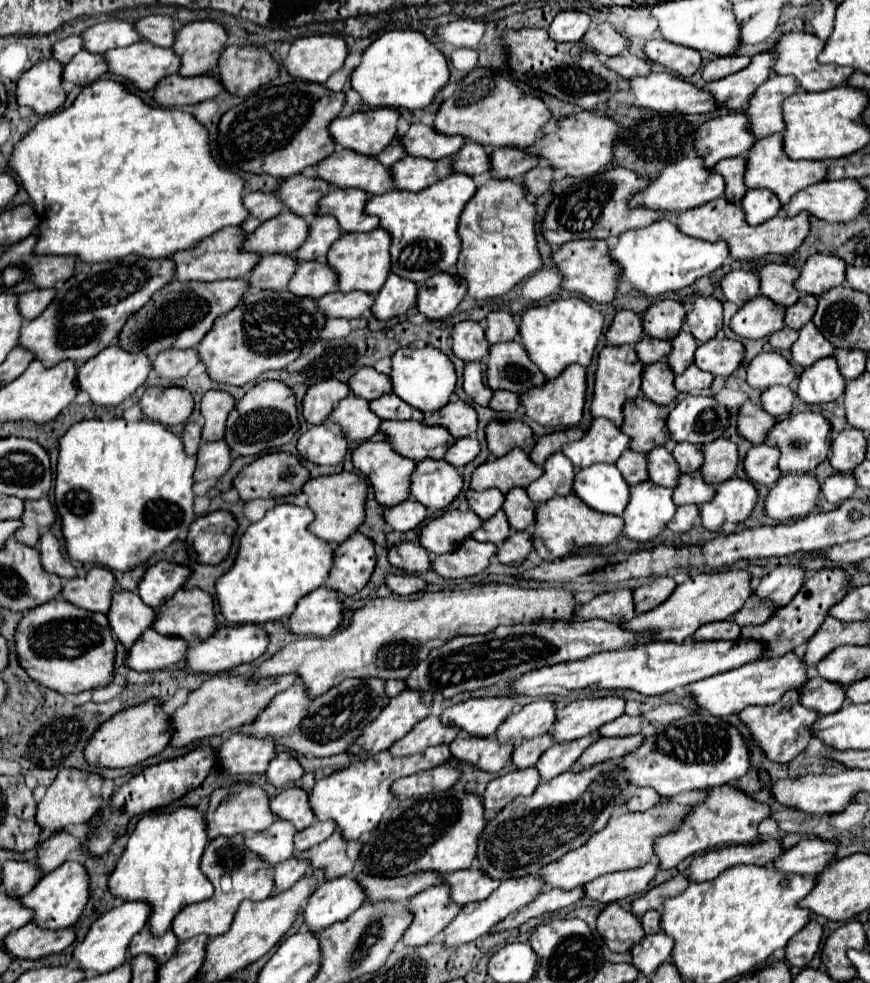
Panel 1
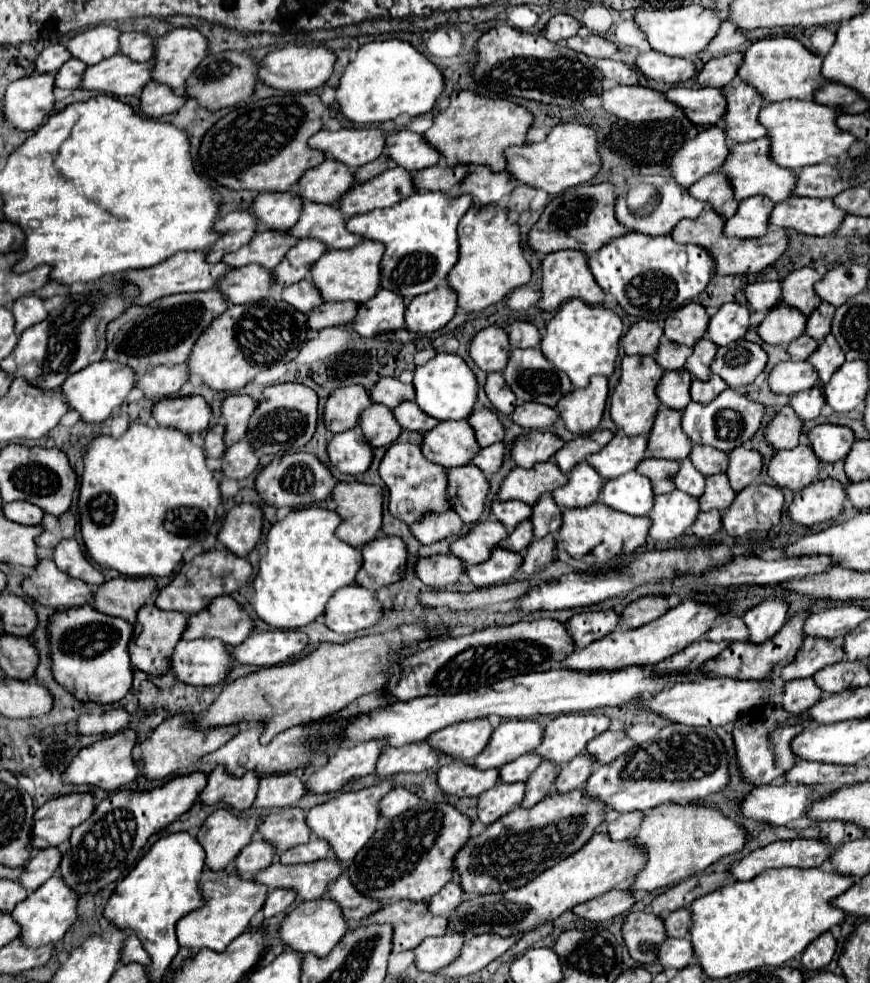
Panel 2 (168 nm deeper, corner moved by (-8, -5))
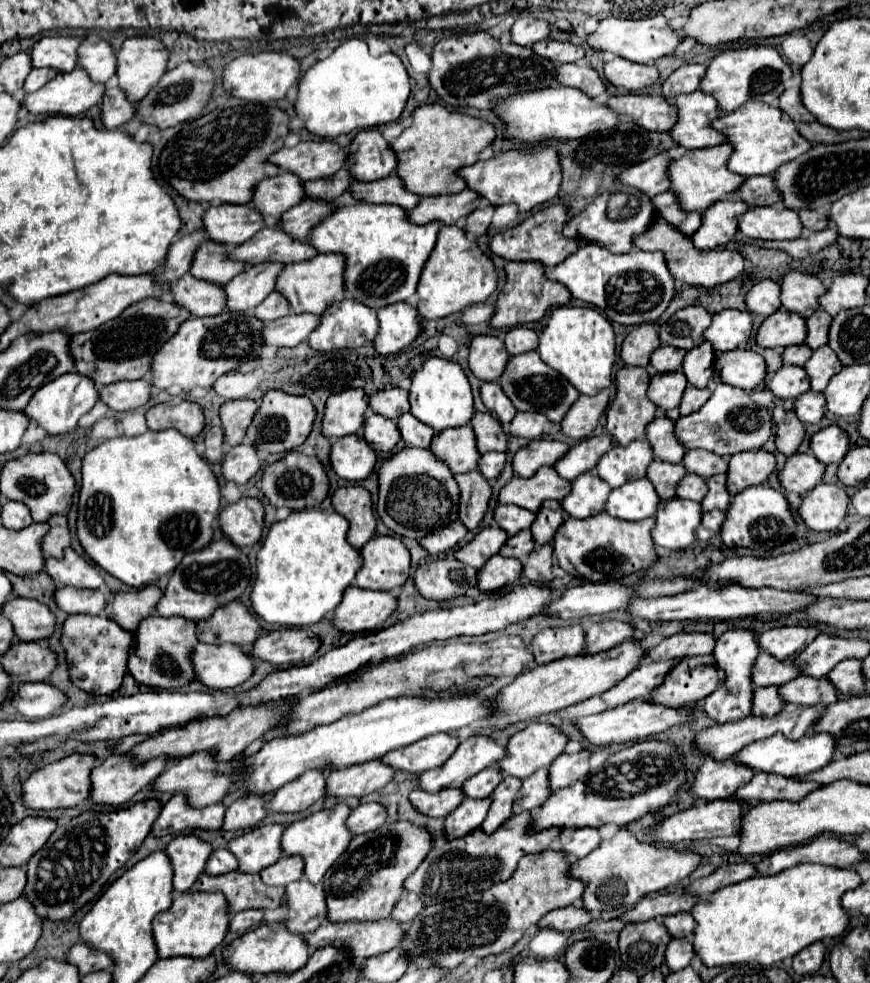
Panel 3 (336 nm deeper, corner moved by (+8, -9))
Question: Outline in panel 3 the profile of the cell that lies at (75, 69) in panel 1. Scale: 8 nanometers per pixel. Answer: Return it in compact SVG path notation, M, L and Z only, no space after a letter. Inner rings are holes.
M48 67L46 69L32 69L30 75L24 81L24 89L26 89L26 93L34 93L34 91L44 87L54 77L56 77L56 71L48 69Z

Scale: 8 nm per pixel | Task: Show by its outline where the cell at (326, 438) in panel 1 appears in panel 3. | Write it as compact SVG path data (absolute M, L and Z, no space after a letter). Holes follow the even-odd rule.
M348 435L332 445L330 461L338 477L362 481L374 473L378 455L362 435Z

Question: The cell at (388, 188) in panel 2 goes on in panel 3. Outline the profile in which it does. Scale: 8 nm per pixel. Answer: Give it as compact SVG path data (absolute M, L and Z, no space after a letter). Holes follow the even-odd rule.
M304 199L278 219L278 227L292 239L308 241L308 231L324 219L324 215L330 215L332 209L330 203L310 203L310 199Z

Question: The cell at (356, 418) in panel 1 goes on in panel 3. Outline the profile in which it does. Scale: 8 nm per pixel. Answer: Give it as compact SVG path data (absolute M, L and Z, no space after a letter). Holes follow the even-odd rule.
M372 413L370 417L366 417L364 437L368 437L368 443L372 443L372 447L380 453L390 453L402 439L396 421L386 419L378 413Z

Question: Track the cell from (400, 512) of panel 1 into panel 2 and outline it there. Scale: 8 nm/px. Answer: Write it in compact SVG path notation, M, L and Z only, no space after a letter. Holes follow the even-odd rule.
M454 511L426 513L424 519L420 519L420 523L416 521L410 525L410 531L422 545L430 545L430 543L442 541L444 537L448 537L452 533L458 533L462 525L464 523L460 521L460 517Z

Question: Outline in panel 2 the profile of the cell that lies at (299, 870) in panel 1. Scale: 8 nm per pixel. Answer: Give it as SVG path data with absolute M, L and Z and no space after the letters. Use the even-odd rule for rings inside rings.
M272 889L272 891L268 893L268 899L266 899L264 907L262 907L264 917L268 919L268 917L278 915L278 913L284 911L288 905L292 905L294 899L296 899L296 891L294 891L294 889Z

